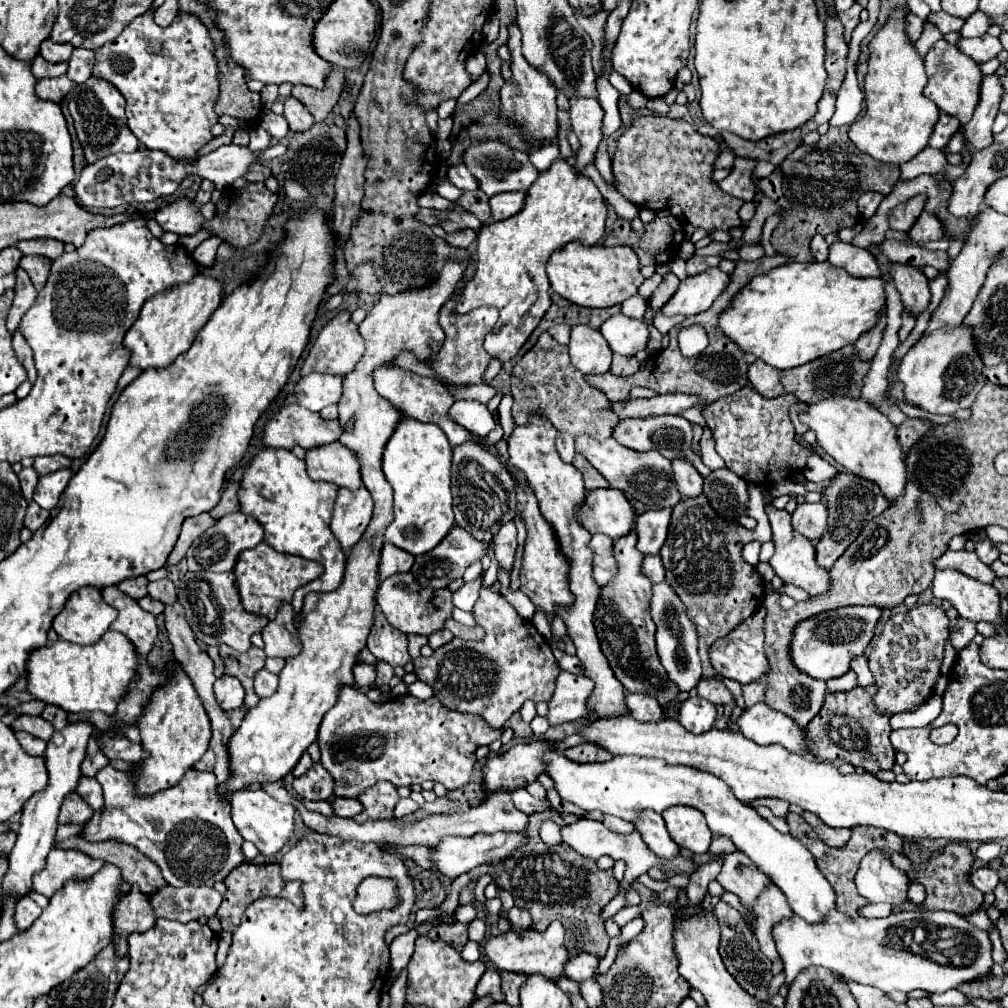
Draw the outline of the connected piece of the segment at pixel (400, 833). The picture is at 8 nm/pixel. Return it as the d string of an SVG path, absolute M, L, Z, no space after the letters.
M280 781L276 783L264 783L262 785L266 793L270 793L274 799L278 801L288 801L292 805L296 805L298 813L302 815L304 823L308 827L312 827L314 831L318 833L328 833L328 835L336 835L336 837L342 837L342 839L348 839L348 841L362 841L362 843L378 843L378 845L384 845L384 843L394 843L394 845L400 845L400 847L406 847L406 845L426 845L426 847L434 847L438 845L438 841L442 841L442 837L472 837L476 833L496 833L496 831L508 831L508 829L514 829L514 831L524 831L528 827L528 819L530 815L516 809L516 805L512 803L512 791L498 791L498 793L490 793L486 797L486 801L466 813L436 813L436 815L428 815L426 819L418 821L418 823L410 823L410 825L400 825L396 823L394 819L392 821L366 821L362 825L358 825L354 819L342 819L342 817L322 817L320 813L312 813L308 811L300 801L296 801L294 797L288 795L288 791L282 787Z

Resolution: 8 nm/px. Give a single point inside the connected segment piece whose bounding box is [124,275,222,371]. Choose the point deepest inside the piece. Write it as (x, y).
(168, 324)

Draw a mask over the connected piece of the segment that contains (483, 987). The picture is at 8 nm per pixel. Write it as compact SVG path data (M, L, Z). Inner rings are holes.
M488 969L480 983L478 983L478 989L476 989L476 997L484 997L484 995L496 995L498 1001L502 1001L502 993L500 993L500 975L502 971L500 969Z

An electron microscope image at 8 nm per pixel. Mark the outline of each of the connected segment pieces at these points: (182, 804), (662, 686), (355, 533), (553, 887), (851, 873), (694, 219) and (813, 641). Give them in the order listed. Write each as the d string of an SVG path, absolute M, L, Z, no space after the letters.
M110 765L102 767L96 773L96 779L100 781L104 789L104 807L94 813L94 817L84 825L80 837L96 843L96 841L108 841L116 839L122 843L130 843L136 849L140 849L148 859L152 859L160 869L168 885L182 887L182 885L212 885L216 881L224 881L232 869L236 869L240 863L244 863L242 853L242 835L238 833L236 825L230 817L230 801L216 791L216 777L214 773L202 773L196 769L188 769L182 781L166 791L160 791L152 797L140 797L134 793L132 779L126 771L118 771Z
M634 531L614 541L614 555L618 561L618 573L606 587L602 587L598 609L594 615L594 625L598 631L602 651L608 657L610 667L614 669L618 681L626 687L626 691L646 693L654 697L660 703L664 713L670 707L676 707L676 711L680 711L680 703L678 703L680 689L666 677L666 669L662 669L662 663L658 661L656 641L654 641L656 625L650 619L650 613L646 607L650 603L652 583L640 575L640 565L642 565L644 555L638 553L636 549Z
M360 487L358 491L348 491L348 489L338 491L330 529L338 539L346 557L350 557L350 549L364 535L372 517L372 507L374 501L366 487Z
M528 845L524 851L522 847L516 849L508 861L484 867L484 873L488 873L498 887L512 893L516 907L530 911L532 927L536 931L544 931L552 921L558 919L566 929L578 927L588 935L588 953L592 949L596 953L594 945L598 945L598 957L606 955L610 937L606 935L600 913L618 893L618 881L614 879L612 869L598 869L596 861L584 859L568 845Z
M790 811L790 813L786 815L786 821L788 821L788 825L790 825L790 835L798 837L798 839L808 847L808 851L814 855L814 859L816 859L816 863L818 863L818 869L824 873L824 877L830 881L830 885L834 885L834 889L836 889L836 893L838 893L838 901L836 901L838 905L836 905L836 909L838 909L840 913L846 913L848 917L858 917L858 915L860 915L860 913L858 913L860 907L868 905L866 899L860 897L860 893L858 893L858 889L856 889L856 885L854 885L854 877L856 877L856 871L858 871L858 865L860 865L862 857L864 857L866 853L870 853L870 849L886 849L886 857L892 857L896 851L902 851L902 847L904 847L902 837L898 837L898 835L894 835L894 833L886 833L884 829L870 829L870 827L860 827L860 825L858 825L858 829L850 829L850 831L852 831L850 841L848 841L846 845L842 845L840 849L834 849L834 847L826 845L826 843L814 833L814 829L802 819L800 813L792 813L792 811Z
M642 115L618 139L618 149L612 159L612 187L640 209L662 211L680 205L684 217L694 227L702 227L708 233L712 229L728 231L730 227L742 225L738 209L744 201L722 193L712 181L712 165L718 153L718 143L712 137L700 135L690 123L662 115Z
M840 607L798 623L790 643L794 665L816 679L832 679L848 673L852 659L864 655L864 649L870 645L880 617L880 607Z

